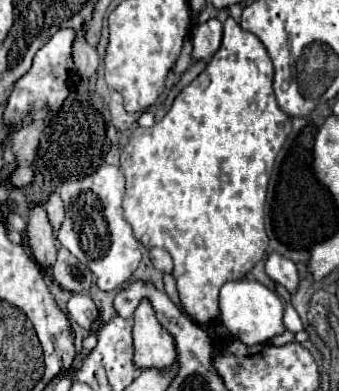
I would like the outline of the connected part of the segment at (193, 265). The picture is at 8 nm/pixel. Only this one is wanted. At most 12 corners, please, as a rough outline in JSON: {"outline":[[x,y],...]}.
{"outline":[[228,16],[220,50],[120,156],[124,218],[174,258],[180,302],[268,248],[292,130],[272,60]]}

